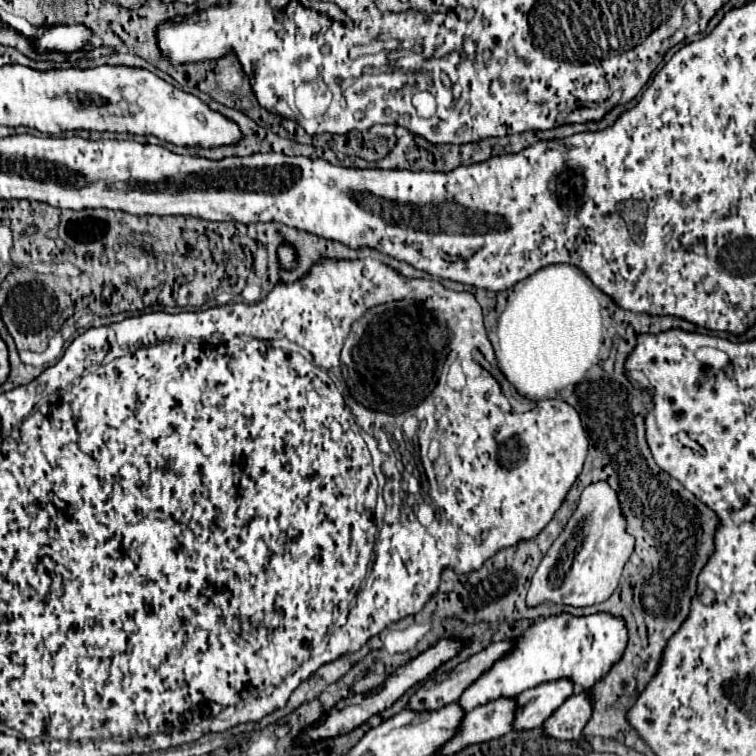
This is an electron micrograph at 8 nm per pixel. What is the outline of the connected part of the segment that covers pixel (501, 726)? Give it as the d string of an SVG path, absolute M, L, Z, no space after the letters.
M499 697L499 701L479 705L479 709L473 709L465 715L459 733L439 753L451 755L467 745L499 739L513 729L513 723L515 723L515 699Z

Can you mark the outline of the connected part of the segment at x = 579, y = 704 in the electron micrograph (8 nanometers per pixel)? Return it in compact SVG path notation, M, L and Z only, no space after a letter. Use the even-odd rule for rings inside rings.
M583 689L575 695L571 695L545 723L545 733L561 739L561 741L571 741L579 739L583 725L591 719L591 691Z

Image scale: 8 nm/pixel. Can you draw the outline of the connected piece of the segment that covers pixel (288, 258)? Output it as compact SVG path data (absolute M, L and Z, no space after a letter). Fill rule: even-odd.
M281 245L277 253L279 253L281 267L293 267L295 265L295 249L291 245Z

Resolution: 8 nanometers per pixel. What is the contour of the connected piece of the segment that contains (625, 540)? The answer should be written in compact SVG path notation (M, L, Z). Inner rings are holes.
M607 481L587 485L571 519L535 571L527 595L527 605L553 601L583 607L605 601L615 591L621 569L633 553L633 545L635 539L631 533L627 533L627 517L623 517L615 489Z

